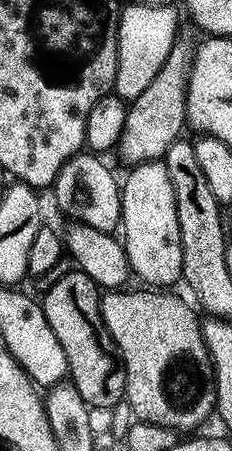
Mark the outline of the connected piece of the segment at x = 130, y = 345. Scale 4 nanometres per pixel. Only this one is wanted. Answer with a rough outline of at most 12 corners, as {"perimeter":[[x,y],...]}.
{"perimeter":[[106,290],[102,327],[143,424],[216,412],[200,316],[166,290]]}

